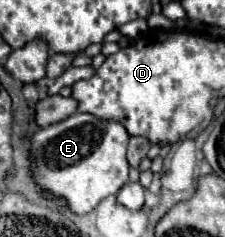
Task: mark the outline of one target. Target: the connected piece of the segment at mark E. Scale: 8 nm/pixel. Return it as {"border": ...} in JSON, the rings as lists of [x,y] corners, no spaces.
{"border":[[[76,112],[66,120],[32,134],[28,156],[32,180],[44,196],[64,200],[70,212],[88,214],[100,200],[116,194],[128,182],[128,138],[130,136],[122,124]]]}

